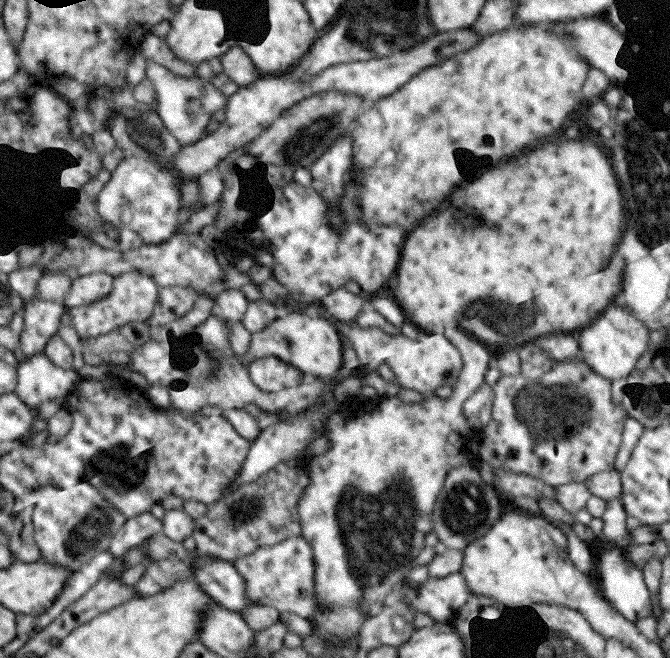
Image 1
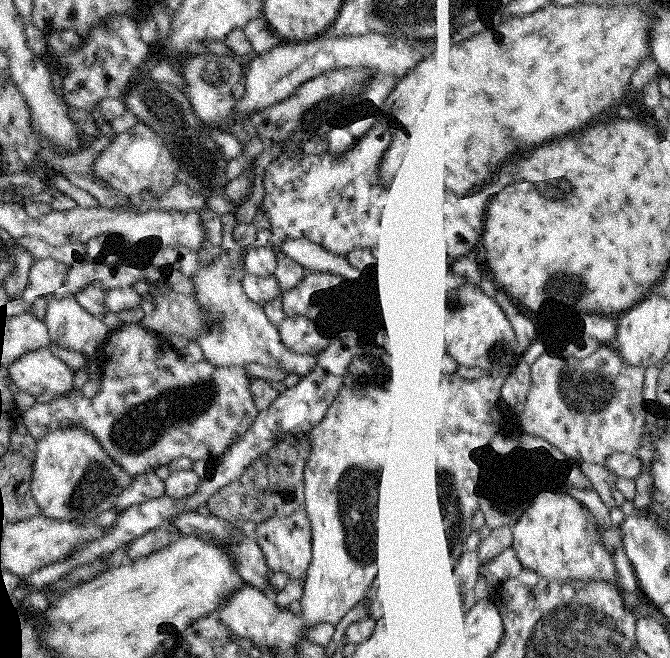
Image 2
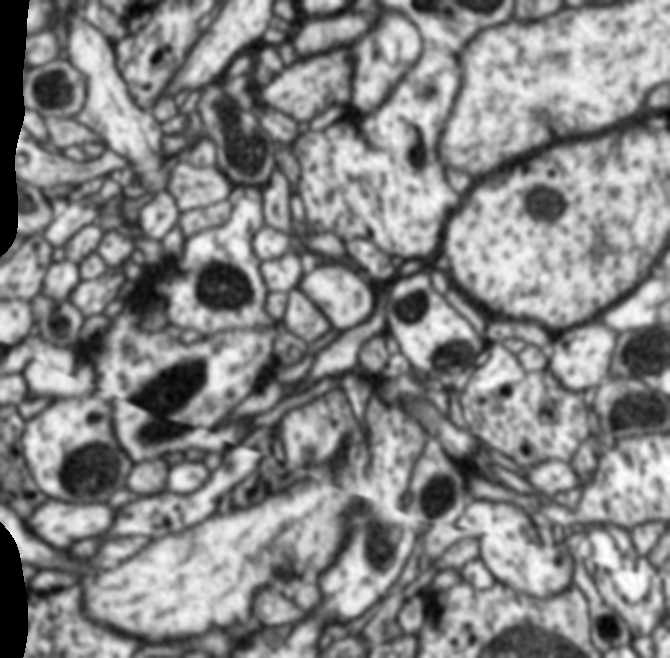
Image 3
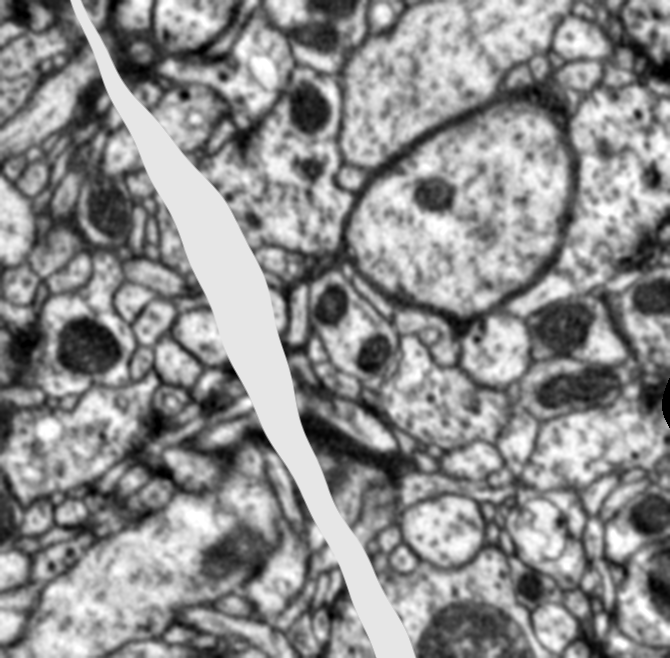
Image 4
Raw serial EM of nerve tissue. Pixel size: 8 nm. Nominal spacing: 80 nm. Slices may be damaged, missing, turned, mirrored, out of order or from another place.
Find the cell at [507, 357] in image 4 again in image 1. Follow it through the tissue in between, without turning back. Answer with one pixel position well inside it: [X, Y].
[611, 346]

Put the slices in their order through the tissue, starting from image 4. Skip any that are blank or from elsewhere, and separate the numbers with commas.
4, 3, 2, 1

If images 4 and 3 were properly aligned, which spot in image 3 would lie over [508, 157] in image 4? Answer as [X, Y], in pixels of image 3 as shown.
[626, 178]

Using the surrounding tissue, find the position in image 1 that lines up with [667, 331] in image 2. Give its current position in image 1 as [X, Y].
[621, 348]

